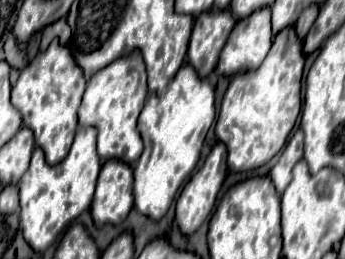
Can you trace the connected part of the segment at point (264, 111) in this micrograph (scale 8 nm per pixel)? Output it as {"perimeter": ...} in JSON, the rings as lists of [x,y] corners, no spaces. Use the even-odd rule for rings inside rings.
{"perimeter":[[[285,29],[285,33],[279,33],[273,39],[273,47],[261,69],[253,73],[241,73],[231,79],[231,85],[221,103],[215,135],[227,145],[227,161],[233,173],[259,169],[283,149],[301,113],[303,63],[305,55],[301,49],[301,41],[297,41],[295,29]]]}

